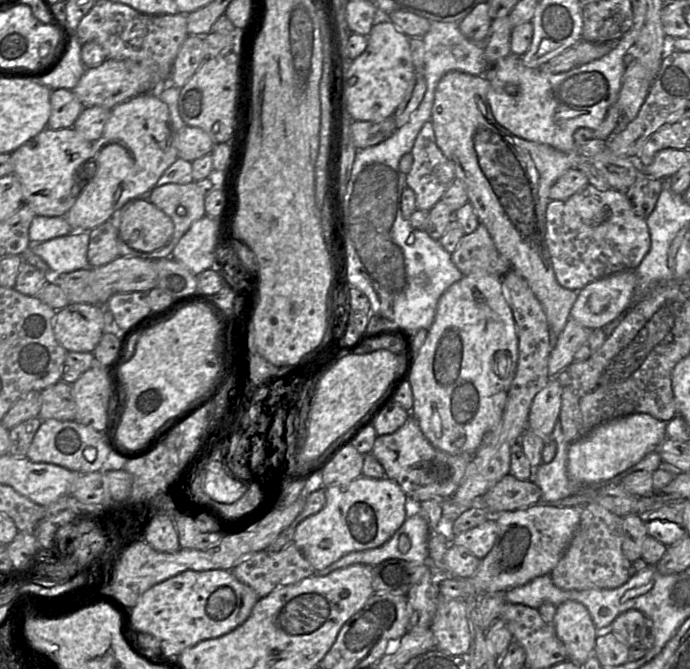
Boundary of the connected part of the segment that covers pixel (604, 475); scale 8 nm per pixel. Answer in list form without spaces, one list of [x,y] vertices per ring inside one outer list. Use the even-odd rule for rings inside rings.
[[[647,413],[629,414],[603,422],[582,439],[570,443],[568,447],[568,473],[583,483],[597,483],[612,479],[637,464],[649,452],[656,450],[658,445],[667,438],[666,424],[667,422],[659,420]]]

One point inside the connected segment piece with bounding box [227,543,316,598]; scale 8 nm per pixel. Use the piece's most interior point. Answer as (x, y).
(265, 571)

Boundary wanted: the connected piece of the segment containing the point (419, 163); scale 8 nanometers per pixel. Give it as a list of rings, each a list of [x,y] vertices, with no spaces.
[[[431,120],[421,128],[410,153],[413,165],[406,174],[407,186],[415,193],[417,209],[430,211],[455,179],[452,163],[436,144]]]

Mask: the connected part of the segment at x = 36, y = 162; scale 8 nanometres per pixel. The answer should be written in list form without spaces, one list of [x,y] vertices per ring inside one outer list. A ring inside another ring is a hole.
[[[45,128],[11,153],[13,174],[19,179],[24,204],[37,216],[65,217],[78,197],[80,168],[92,159],[92,144],[72,128]]]

